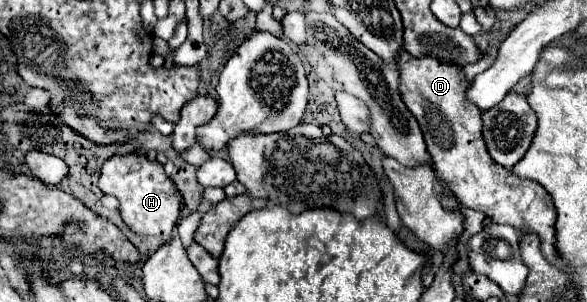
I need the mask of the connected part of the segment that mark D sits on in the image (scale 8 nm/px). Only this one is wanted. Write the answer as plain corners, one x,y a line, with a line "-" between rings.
407,53
399,55
397,65
401,71
401,97
419,121
437,179
463,207
481,211
491,217
493,223
511,225
521,233
535,233
541,239
545,259
561,269
567,269
567,263
555,245
557,211
551,195
537,181
521,179
513,171
493,163
481,135
481,111
465,99
469,83
463,81
463,71
433,57
417,59

